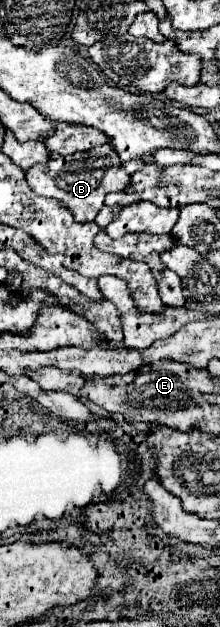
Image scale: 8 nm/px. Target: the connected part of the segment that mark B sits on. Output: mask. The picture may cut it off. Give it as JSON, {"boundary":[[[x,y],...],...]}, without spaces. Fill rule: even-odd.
{"boundary":[[[104,144],[82,154],[52,158],[46,164],[36,164],[26,170],[26,182],[38,196],[62,200],[64,206],[74,214],[76,222],[92,222],[104,206],[104,196],[108,192],[124,190],[130,182],[130,174],[126,174],[120,164],[120,156]]]}

